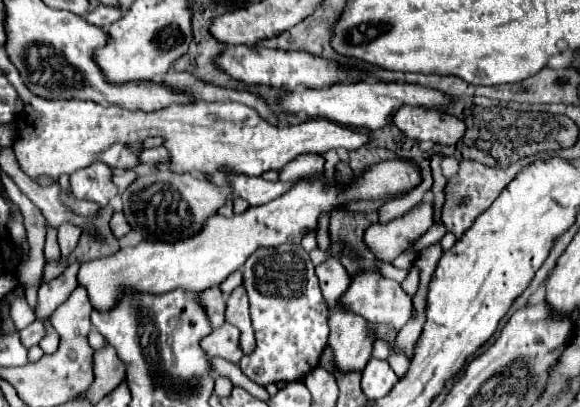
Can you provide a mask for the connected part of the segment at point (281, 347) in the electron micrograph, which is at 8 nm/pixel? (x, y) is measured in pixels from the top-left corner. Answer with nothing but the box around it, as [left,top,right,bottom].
[239,249,327,385]

